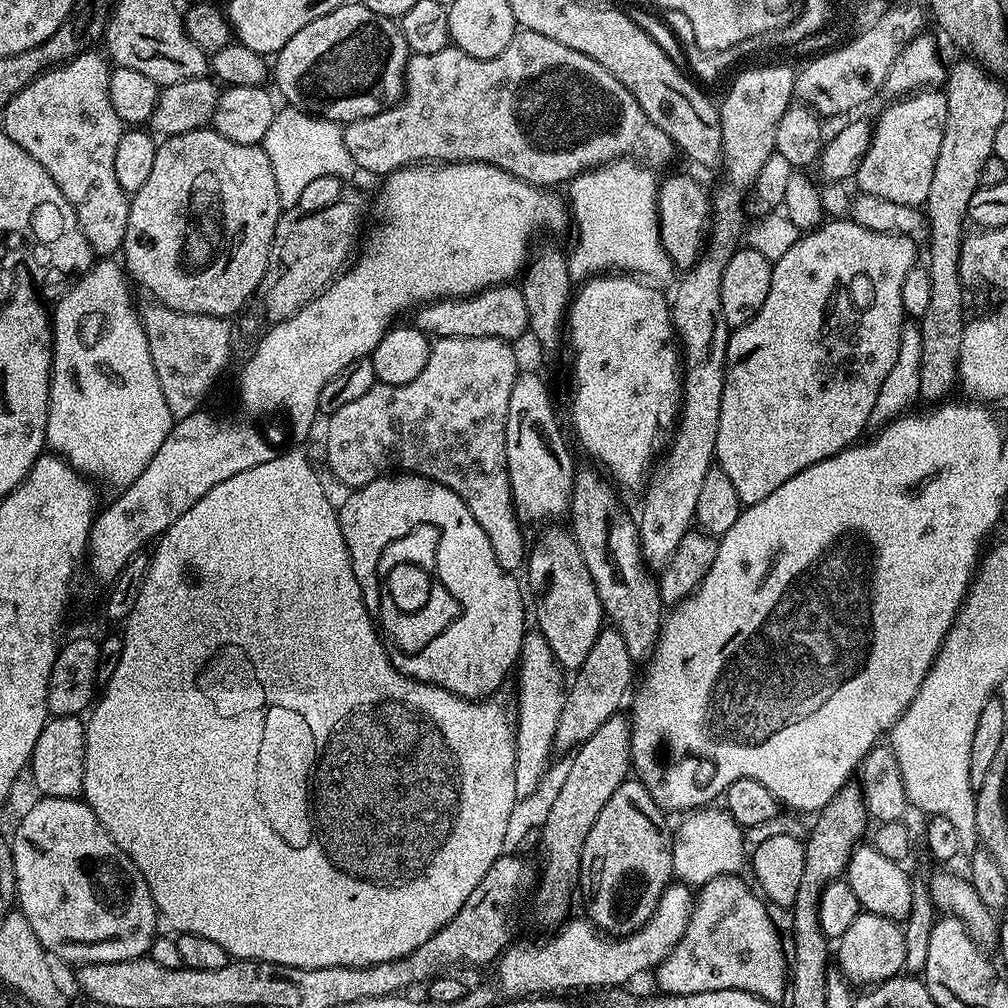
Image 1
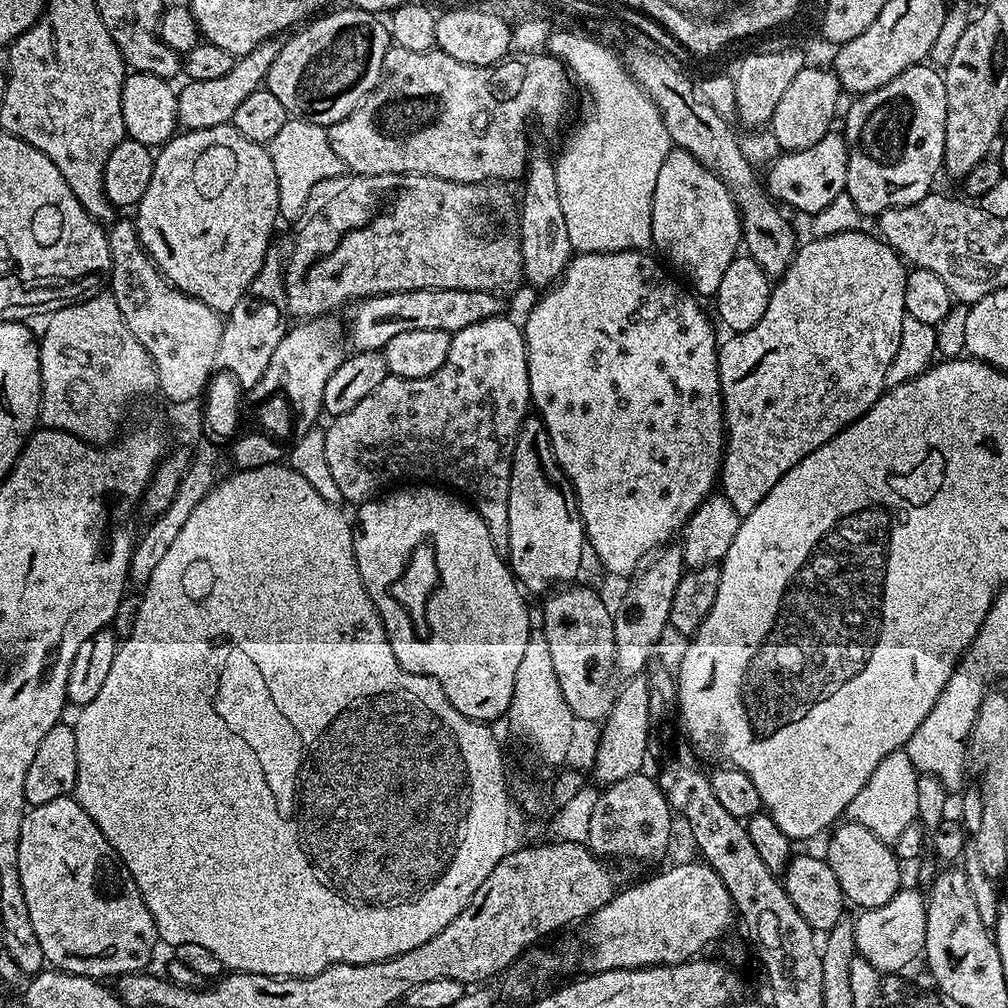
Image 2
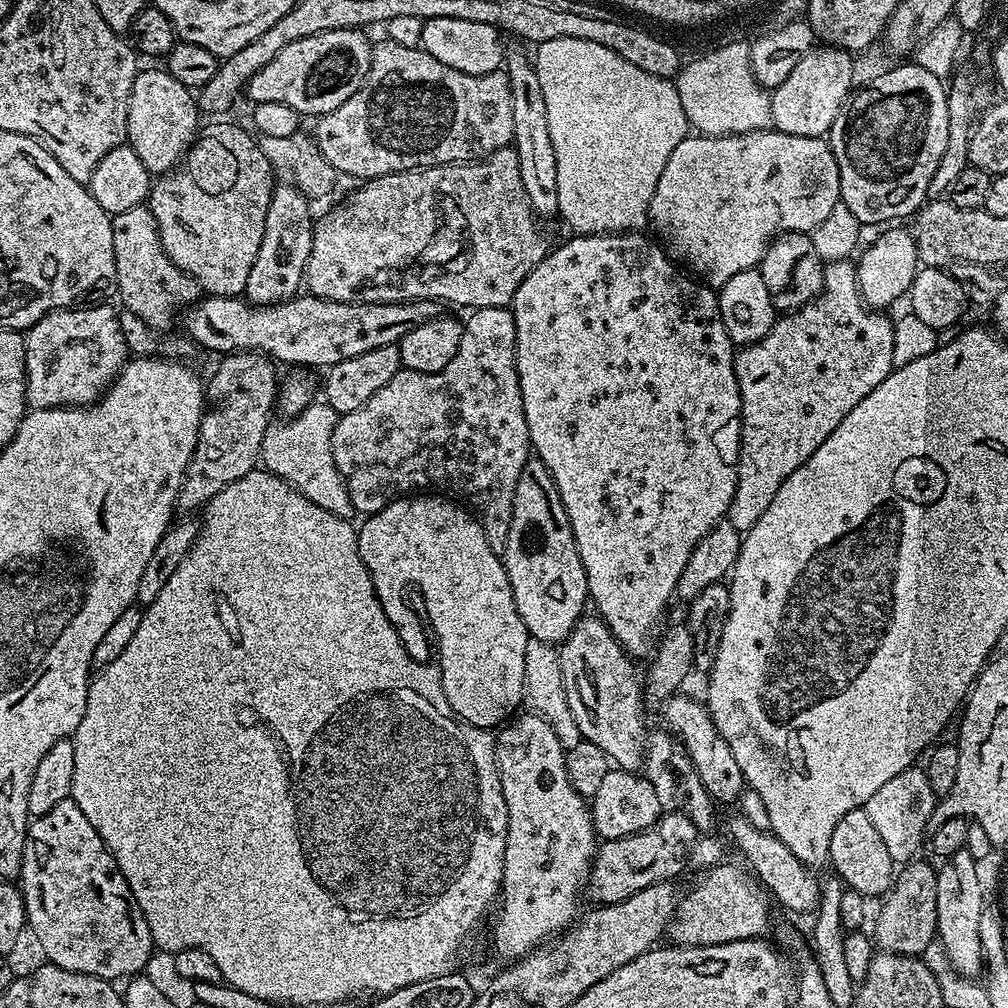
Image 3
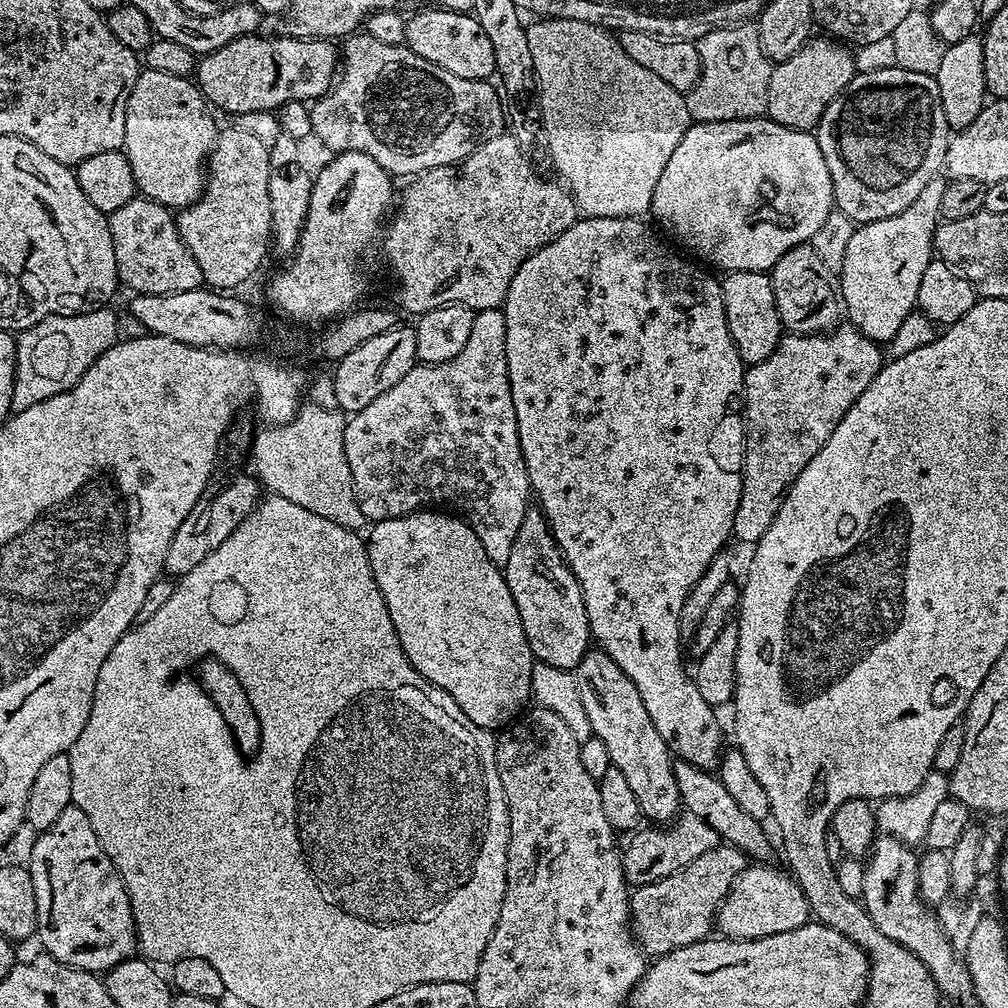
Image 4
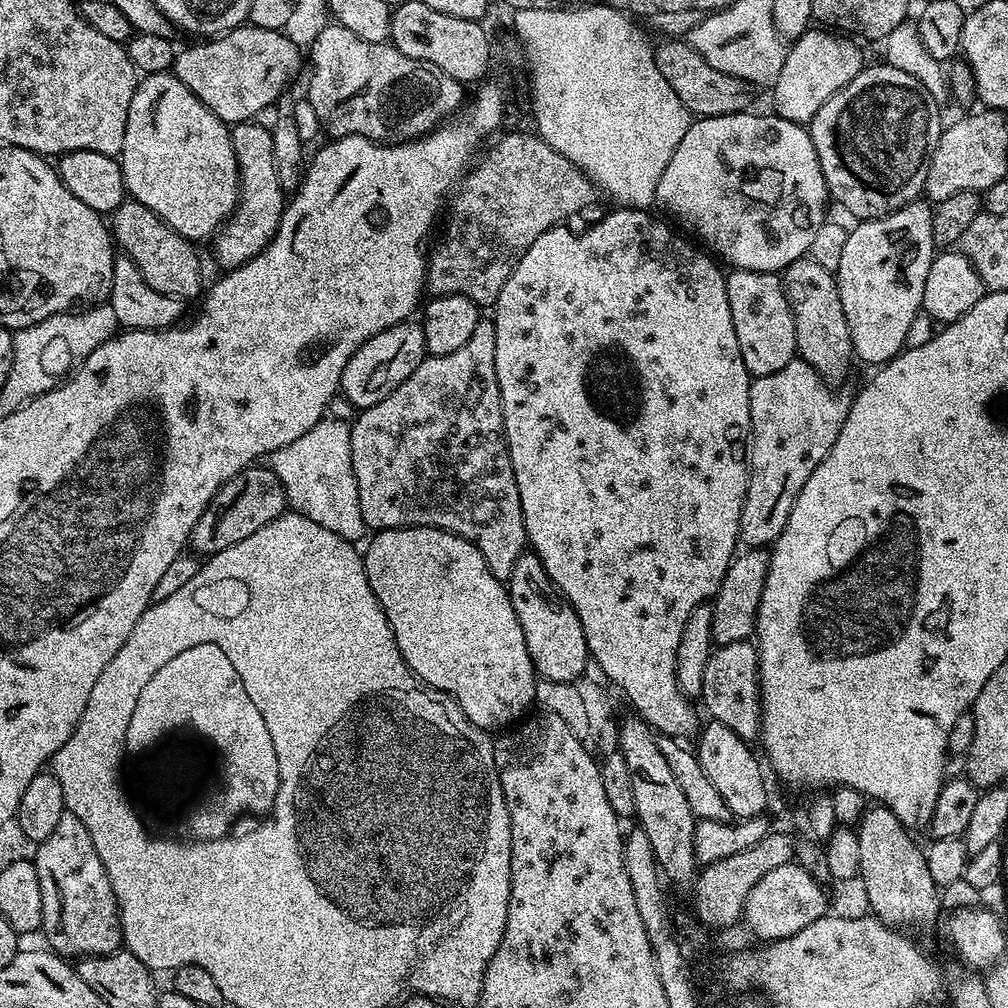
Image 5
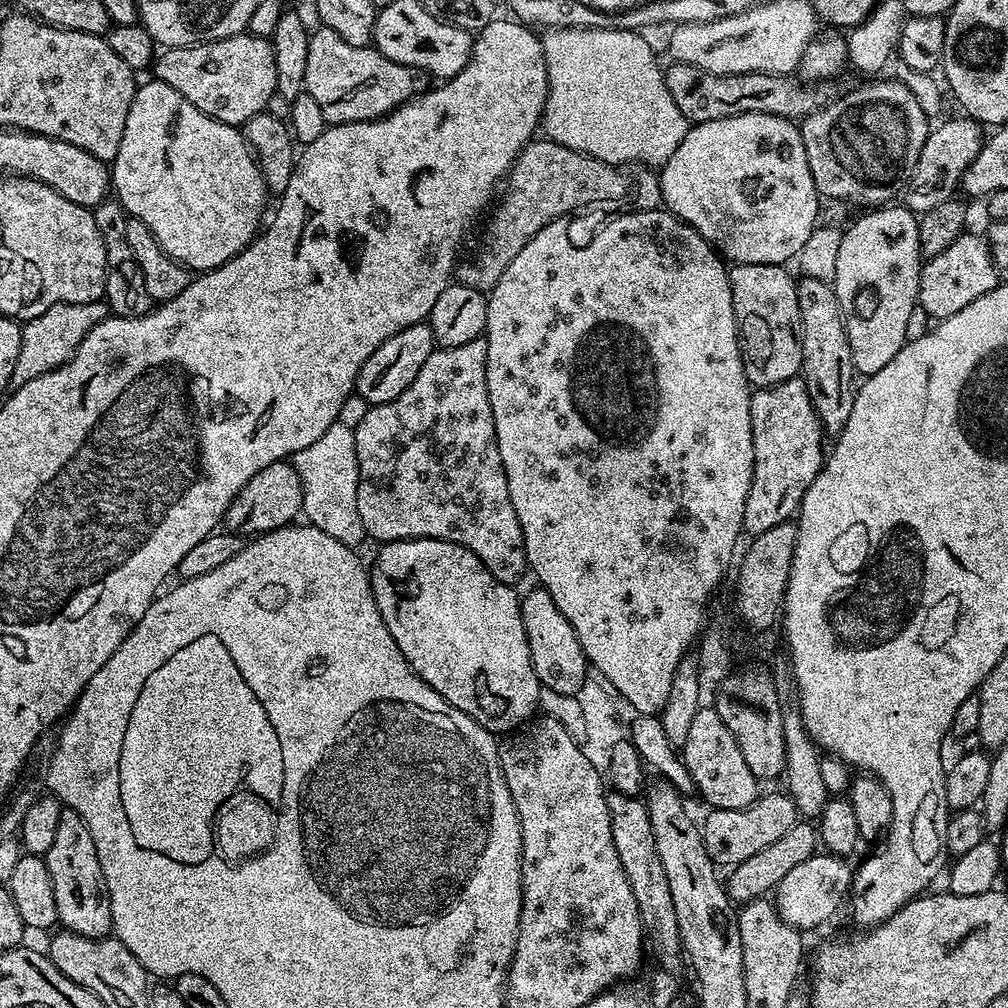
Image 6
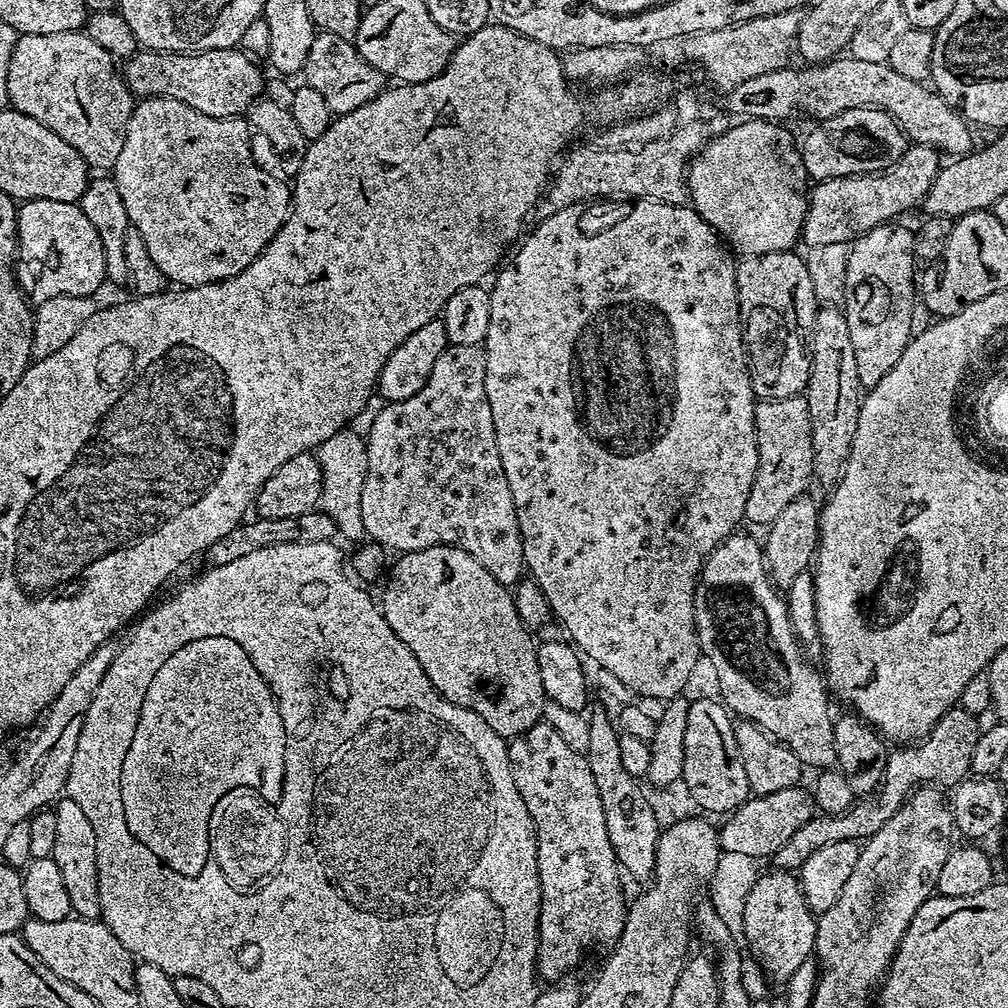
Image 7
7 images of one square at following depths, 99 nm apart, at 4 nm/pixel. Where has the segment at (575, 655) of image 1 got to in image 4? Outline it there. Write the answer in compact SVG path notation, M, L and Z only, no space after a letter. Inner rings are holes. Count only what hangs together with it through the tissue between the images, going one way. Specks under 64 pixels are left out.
M590 650L575 666L578 694L582 698L582 707L590 718L593 737L602 740L609 754L611 767L617 768L626 777L630 790L634 790L634 798L638 798L638 806L645 817L652 822L671 822L681 811L678 782L674 782L672 765L674 757L668 751L666 742L662 742L662 734L658 734L654 722L650 722L650 714L646 714L646 705L642 702L642 694L638 694L638 686L622 674L622 666L614 662L614 658L605 652Z

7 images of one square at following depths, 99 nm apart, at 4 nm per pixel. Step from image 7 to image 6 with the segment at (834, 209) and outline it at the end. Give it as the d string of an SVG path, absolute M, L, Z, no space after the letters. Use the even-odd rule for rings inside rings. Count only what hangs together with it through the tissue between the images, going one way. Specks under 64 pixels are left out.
M971 118L964 120L948 120L929 131L926 142L922 146L922 154L918 154L918 162L912 167L912 174L908 177L906 191L902 196L903 207L914 213L922 213L938 206L938 202L953 199L952 192L961 187L964 171L974 162L980 152L982 143L981 125Z

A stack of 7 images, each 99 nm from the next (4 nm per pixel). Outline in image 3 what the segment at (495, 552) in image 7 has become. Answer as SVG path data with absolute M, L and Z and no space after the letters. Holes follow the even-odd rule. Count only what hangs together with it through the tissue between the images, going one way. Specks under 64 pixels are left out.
M511 307L506 308L478 308L471 313L469 320L463 321L462 342L458 346L458 354L442 366L437 372L419 372L401 366L398 374L382 386L382 390L370 394L358 410L343 413L337 419L332 435L332 449L334 450L334 466L338 466L338 474L342 474L346 490L350 494L350 502L357 513L371 514L382 510L391 502L402 496L407 496L413 490L431 490L436 494L443 494L453 501L459 502L463 507L471 510L479 520L482 530L486 534L486 542L490 542L490 550L497 554L503 553L510 538L510 518L514 514L514 490L518 486L518 478L530 458L530 445L528 442L528 427L526 414L522 410L522 390L518 382L516 369L516 335L514 334L514 318Z

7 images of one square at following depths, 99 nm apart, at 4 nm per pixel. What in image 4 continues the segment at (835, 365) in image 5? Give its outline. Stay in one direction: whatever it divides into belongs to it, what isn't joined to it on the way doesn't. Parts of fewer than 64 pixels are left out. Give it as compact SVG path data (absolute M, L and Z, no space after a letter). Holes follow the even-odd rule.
M811 243L799 244L794 250L786 250L786 254L782 254L782 258L778 258L778 262L770 269L770 275L780 323L789 333L815 336L837 327L842 316L838 288L834 276L826 270Z

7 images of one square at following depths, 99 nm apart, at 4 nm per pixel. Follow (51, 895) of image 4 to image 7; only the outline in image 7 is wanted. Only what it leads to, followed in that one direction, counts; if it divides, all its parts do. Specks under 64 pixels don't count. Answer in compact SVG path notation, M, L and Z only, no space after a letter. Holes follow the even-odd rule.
M61 798L54 805L56 813L56 828L54 837L54 850L51 857L58 862L58 870L66 885L70 906L73 913L81 920L100 920L100 895L98 894L98 862L96 861L96 839L94 826L86 814L82 814L78 802Z

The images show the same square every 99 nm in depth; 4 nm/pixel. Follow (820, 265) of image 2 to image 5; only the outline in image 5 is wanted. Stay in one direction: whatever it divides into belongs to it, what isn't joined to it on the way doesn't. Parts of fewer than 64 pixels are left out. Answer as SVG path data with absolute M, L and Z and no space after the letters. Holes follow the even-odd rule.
M799 358L786 362L782 370L774 374L755 377L750 383L750 426L752 431L746 445L748 461L748 489L740 515L739 543L748 548L768 548L776 543L786 522L790 518L790 510L796 505L798 494L802 494L802 486L806 486L806 478L826 458L826 454L834 446L838 434L842 430L842 422L846 422L848 410L852 406L853 397L839 396L824 383L814 369L806 361Z

